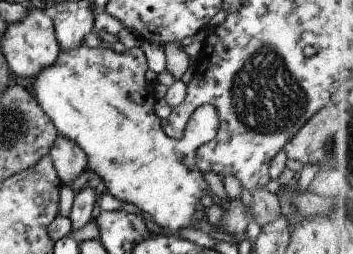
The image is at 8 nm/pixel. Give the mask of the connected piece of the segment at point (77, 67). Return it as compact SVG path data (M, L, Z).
M80 45L72 50L60 50L55 64L41 70L31 82L32 93L40 108L53 120L59 134L74 140L74 144L82 148L88 159L88 169L98 173L103 180L103 191L118 200L138 206L141 212L150 214L160 228L178 233L178 230L192 228L196 219L201 218L200 198L211 194L208 182L196 165L196 151L204 142L216 136L218 112L210 104L198 107L192 113L183 136L170 138L154 111L158 99L144 77L148 69L147 58L141 47L118 53L107 45L100 48Z

